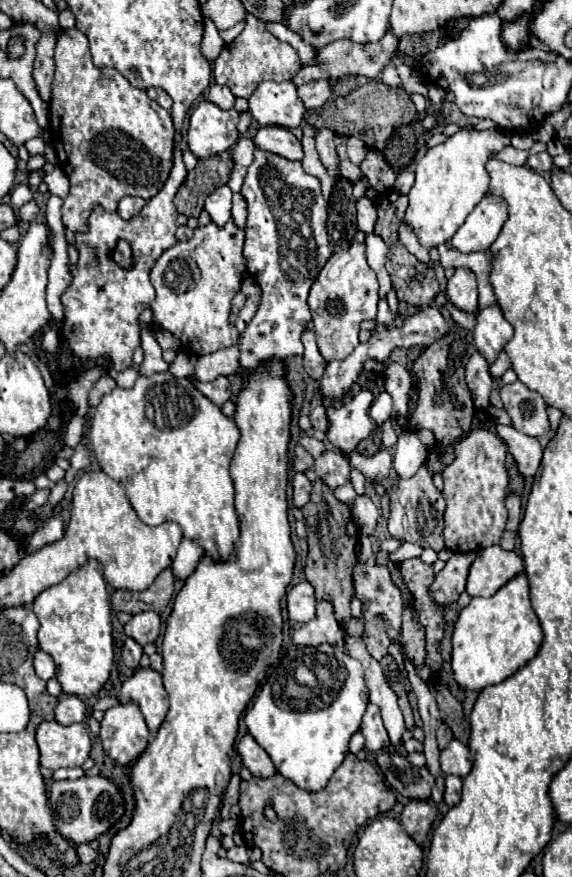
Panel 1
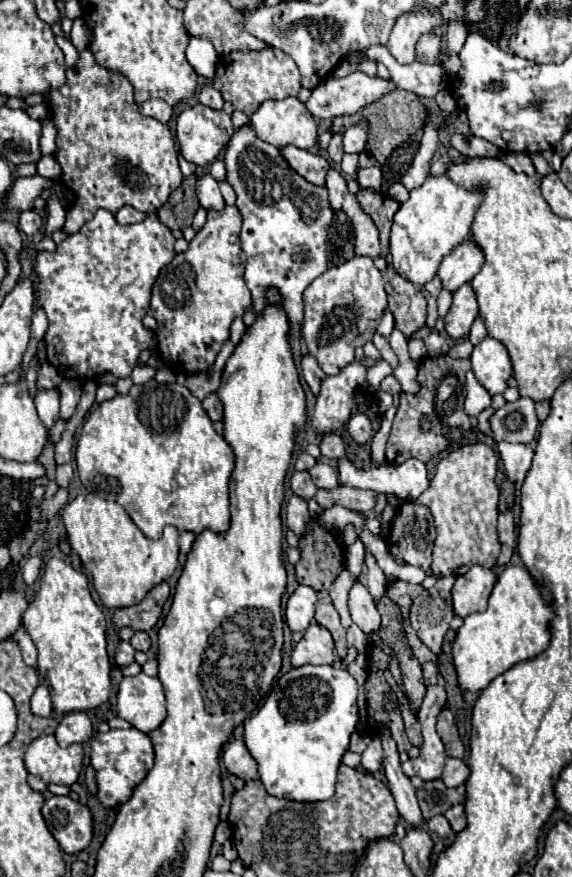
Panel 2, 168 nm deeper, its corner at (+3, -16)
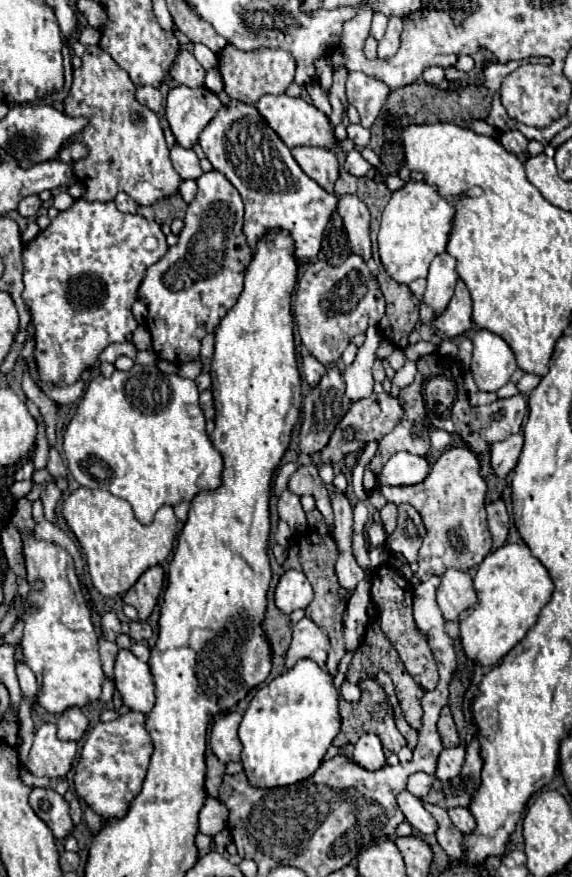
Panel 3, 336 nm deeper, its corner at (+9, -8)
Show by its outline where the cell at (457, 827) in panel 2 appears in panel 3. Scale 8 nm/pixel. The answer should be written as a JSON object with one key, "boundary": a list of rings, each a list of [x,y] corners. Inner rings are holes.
{"boundary":[[[451,808],[449,810],[449,818],[453,822],[453,826],[461,832],[461,834],[471,834],[475,830],[475,818],[469,812],[469,808]]]}

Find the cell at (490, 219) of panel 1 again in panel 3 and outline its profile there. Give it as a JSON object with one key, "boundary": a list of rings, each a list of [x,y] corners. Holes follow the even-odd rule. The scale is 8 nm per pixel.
{"boundary":[[[447,252],[435,256],[431,266],[429,266],[423,302],[433,308],[435,318],[445,312],[445,308],[447,308],[451,296],[453,296],[453,290],[455,290],[455,284],[457,284],[455,266],[457,266],[457,260],[453,256],[449,256]]]}

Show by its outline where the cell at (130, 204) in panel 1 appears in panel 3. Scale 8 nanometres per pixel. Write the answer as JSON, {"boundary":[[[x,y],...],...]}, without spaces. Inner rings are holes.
{"boundary":[[[119,192],[119,194],[117,194],[115,206],[117,206],[121,212],[131,212],[131,214],[137,212],[137,202],[135,202],[131,196],[127,196],[125,192]]]}

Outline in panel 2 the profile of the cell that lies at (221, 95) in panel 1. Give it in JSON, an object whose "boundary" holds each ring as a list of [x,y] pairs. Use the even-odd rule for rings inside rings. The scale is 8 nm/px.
{"boundary":[[[203,86],[201,88],[201,92],[197,94],[197,98],[199,98],[199,102],[201,104],[205,104],[205,106],[209,106],[209,108],[217,108],[217,110],[223,110],[223,98],[221,98],[221,94],[213,88],[213,86]]]}

